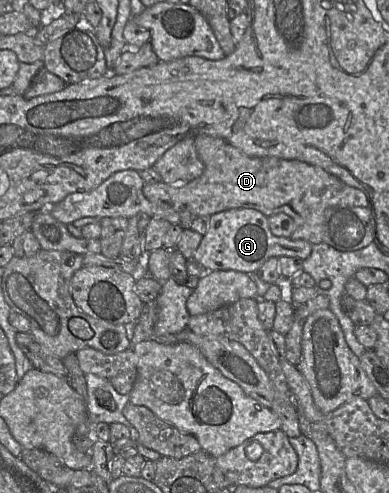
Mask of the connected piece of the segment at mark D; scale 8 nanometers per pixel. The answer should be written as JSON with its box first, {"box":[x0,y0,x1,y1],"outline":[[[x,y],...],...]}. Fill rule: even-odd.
{"box":[142,135,369,245],"outline":[[[208,135],[195,136],[194,144],[198,157],[204,164],[204,171],[201,176],[183,184],[167,184],[162,181],[145,183],[142,192],[146,199],[155,204],[187,210],[194,216],[211,216],[215,213],[235,208],[256,209],[266,217],[283,212],[289,215],[295,223],[295,230],[290,238],[303,239],[312,245],[321,243],[324,240],[324,218],[325,211],[328,208],[337,205],[369,206],[369,200],[362,190],[345,184],[338,177],[321,167],[298,160],[276,157],[251,157],[224,139]]]}

